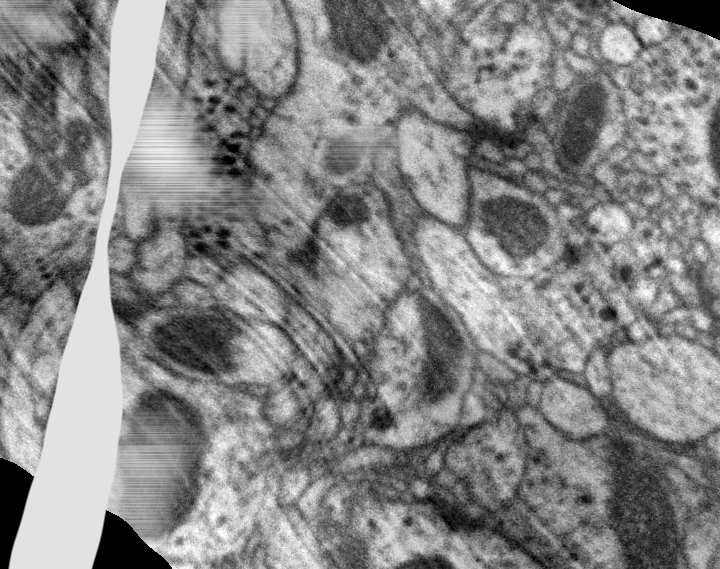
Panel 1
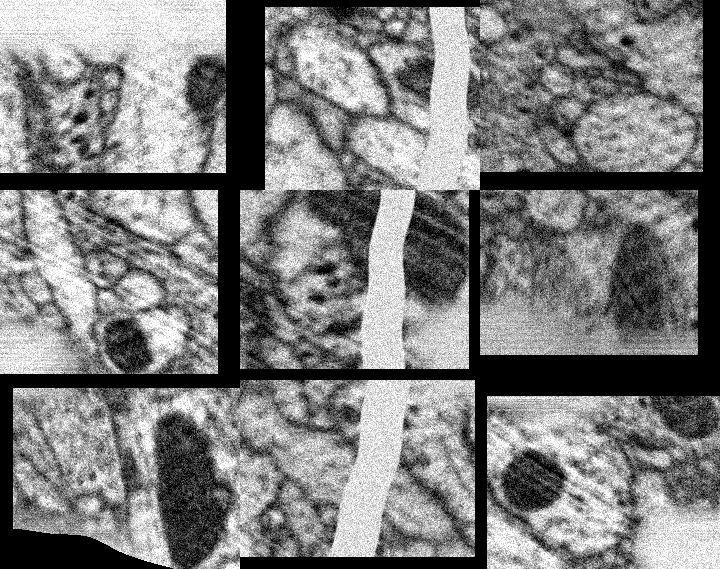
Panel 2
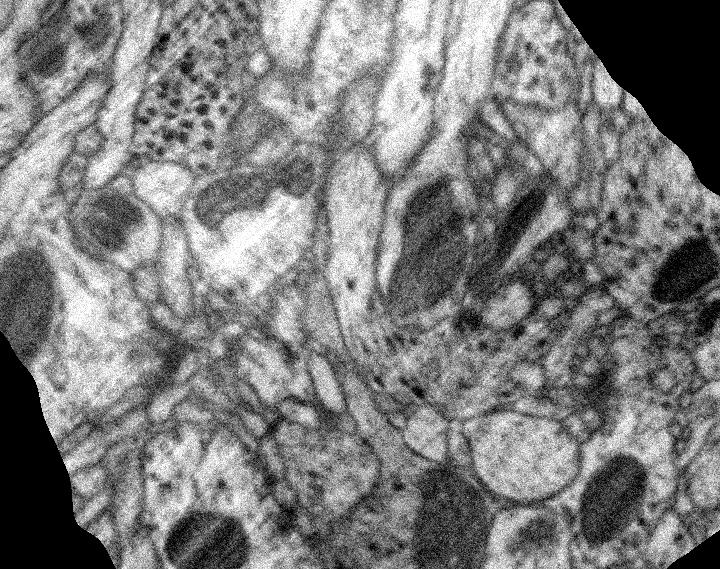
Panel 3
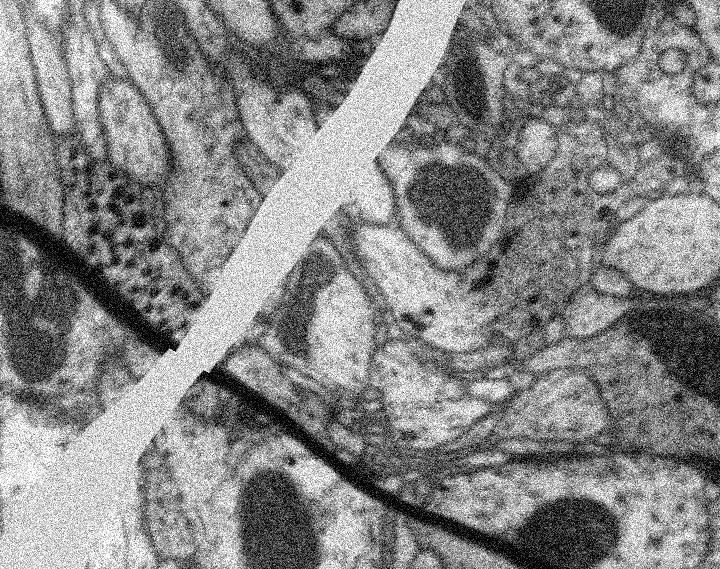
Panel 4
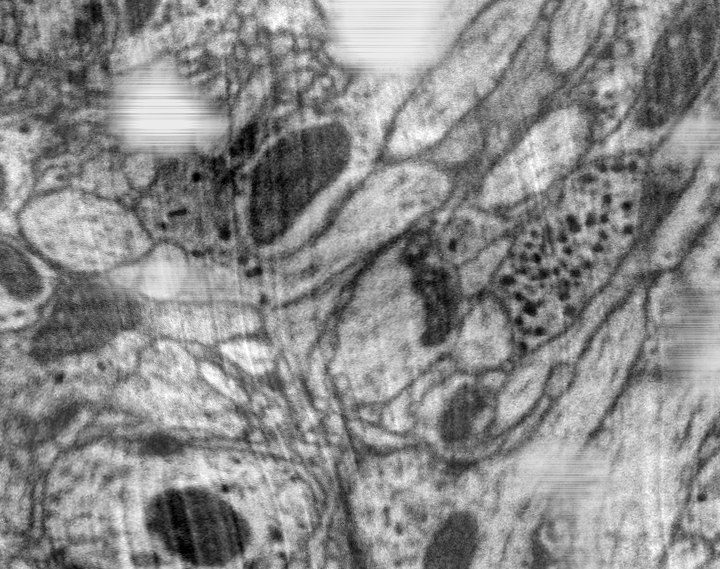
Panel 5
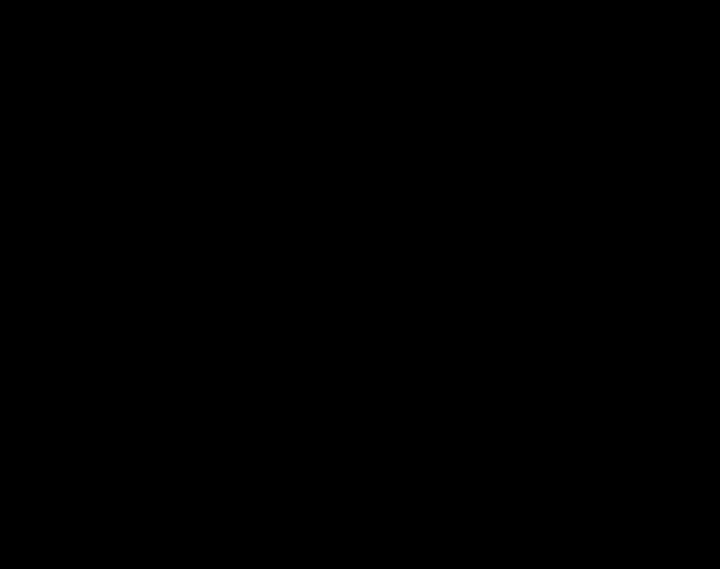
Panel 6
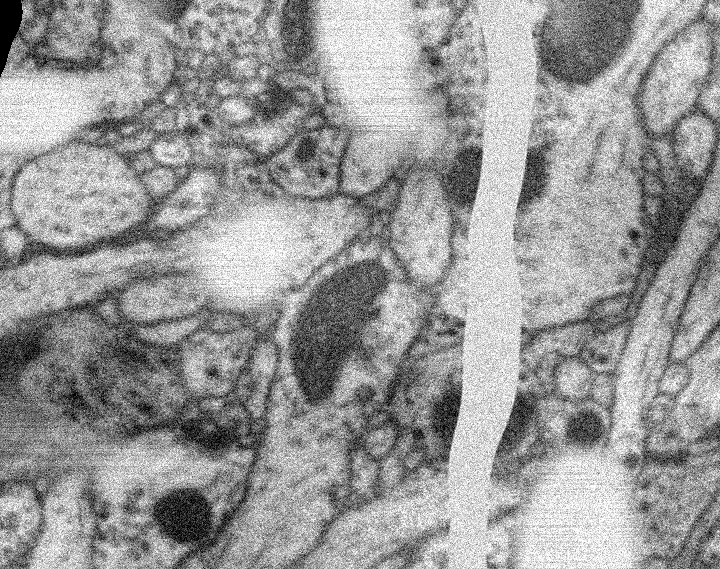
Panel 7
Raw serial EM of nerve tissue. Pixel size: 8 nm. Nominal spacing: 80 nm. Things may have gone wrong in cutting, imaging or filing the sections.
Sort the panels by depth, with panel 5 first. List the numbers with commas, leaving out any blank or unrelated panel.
5, 3, 4, 1, 2, 7

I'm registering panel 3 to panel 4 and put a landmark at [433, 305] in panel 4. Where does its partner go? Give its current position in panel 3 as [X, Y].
[361, 293]

